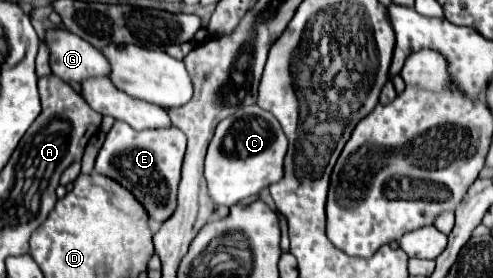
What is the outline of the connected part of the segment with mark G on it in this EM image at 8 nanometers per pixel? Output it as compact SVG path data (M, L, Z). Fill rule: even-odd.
M50 29L46 33L50 47L52 73L62 81L82 83L92 77L110 77L110 63L106 55L94 49L88 41L74 37L66 29Z

